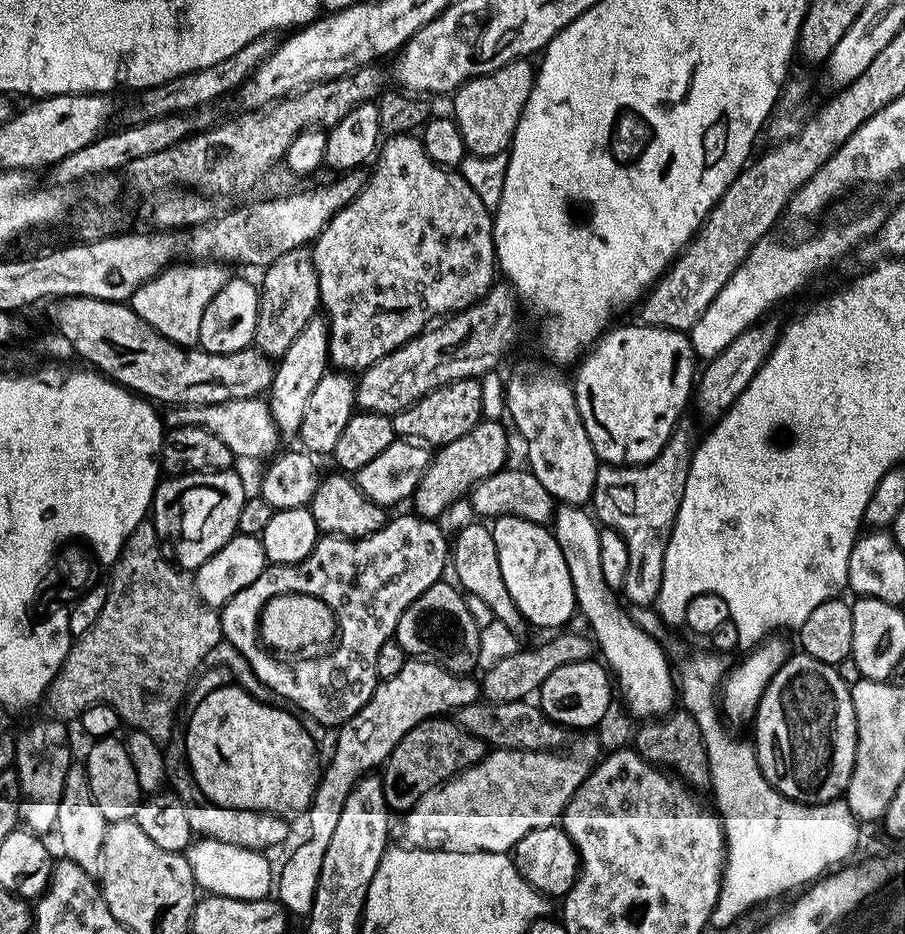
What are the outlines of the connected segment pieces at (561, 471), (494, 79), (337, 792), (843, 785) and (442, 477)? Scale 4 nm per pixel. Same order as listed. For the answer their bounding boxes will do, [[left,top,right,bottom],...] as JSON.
[[506,364,598,506],[451,59,536,156],[274,658,482,917],[754,654,856,804],[410,419,509,518]]

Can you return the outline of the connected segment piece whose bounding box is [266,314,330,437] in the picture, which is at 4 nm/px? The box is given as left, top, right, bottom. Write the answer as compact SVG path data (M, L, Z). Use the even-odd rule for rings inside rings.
M318 314L310 318L310 322L306 322L302 334L294 338L290 350L286 350L286 354L278 357L278 363L275 365L276 373L266 393L268 408L272 412L276 428L285 437L295 437L299 433L302 426L302 410L306 410L306 398L310 398L314 386L322 382L329 368L328 322L323 315Z

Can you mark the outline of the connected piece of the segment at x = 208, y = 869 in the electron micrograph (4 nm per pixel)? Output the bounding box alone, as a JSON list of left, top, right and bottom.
[186,838,274,900]

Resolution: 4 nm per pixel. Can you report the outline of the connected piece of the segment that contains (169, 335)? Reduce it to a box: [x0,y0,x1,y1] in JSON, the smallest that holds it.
[130,262,230,348]

